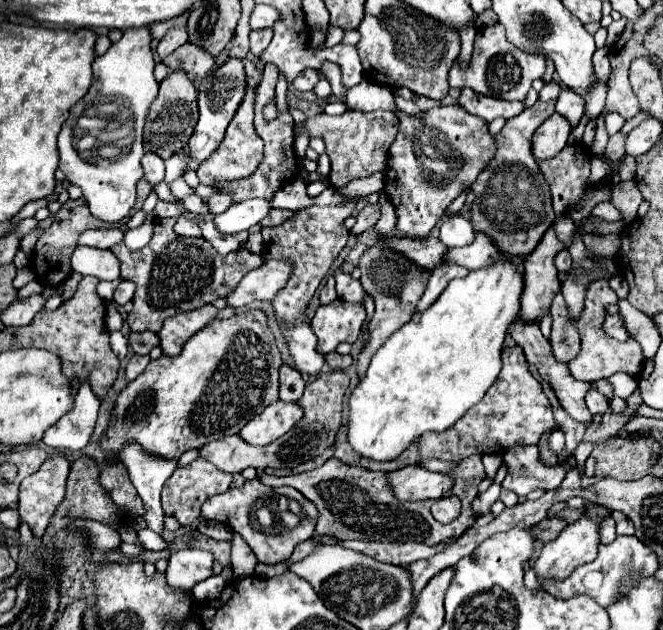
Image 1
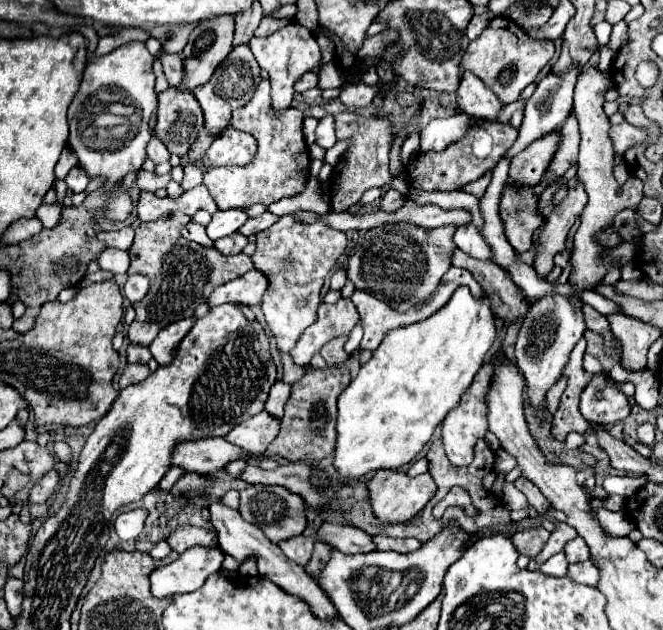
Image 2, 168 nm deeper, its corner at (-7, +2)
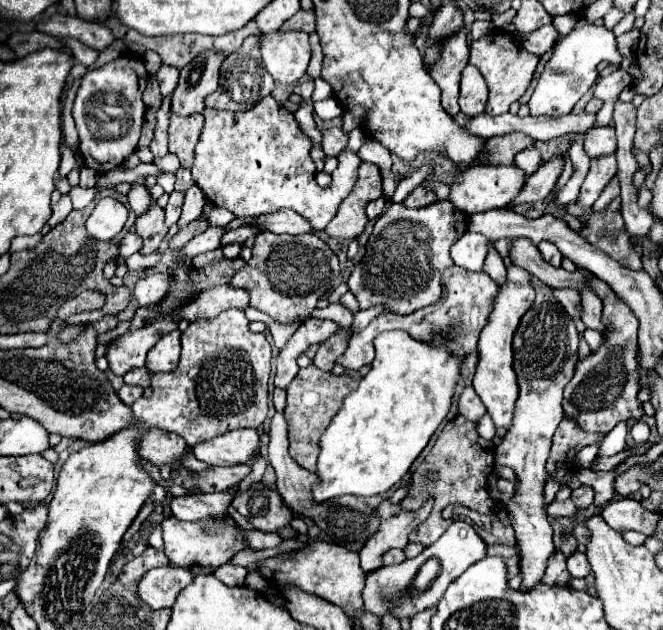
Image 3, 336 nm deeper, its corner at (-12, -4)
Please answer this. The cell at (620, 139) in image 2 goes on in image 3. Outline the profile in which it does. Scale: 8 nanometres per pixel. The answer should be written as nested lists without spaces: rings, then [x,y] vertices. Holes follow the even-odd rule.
[[[594,127],[584,135],[584,151],[588,157],[610,155],[616,151],[614,129],[610,127]]]

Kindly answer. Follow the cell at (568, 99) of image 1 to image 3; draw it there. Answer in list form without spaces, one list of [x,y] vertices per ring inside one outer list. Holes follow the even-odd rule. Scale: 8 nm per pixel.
[[[562,153],[552,157],[550,161],[546,161],[534,175],[528,177],[528,181],[524,183],[524,189],[516,195],[516,201],[512,201],[508,205],[508,209],[514,209],[516,205],[522,205],[522,203],[544,201],[552,193],[554,183],[558,179],[558,175],[562,173],[562,167],[564,167]]]

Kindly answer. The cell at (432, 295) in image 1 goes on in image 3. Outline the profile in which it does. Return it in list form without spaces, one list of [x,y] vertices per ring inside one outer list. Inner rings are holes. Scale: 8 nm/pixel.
[[[452,265],[442,273],[442,297],[434,305],[434,311],[424,317],[424,321],[416,321],[416,311],[410,315],[384,313],[384,315],[376,317],[374,321],[370,321],[370,325],[366,329],[362,329],[360,333],[354,333],[350,337],[348,349],[344,351],[342,357],[336,359],[336,365],[342,365],[344,369],[350,369],[350,371],[358,371],[362,365],[372,363],[372,359],[374,359],[372,341],[376,335],[380,335],[382,331],[388,331],[388,329],[404,329],[416,341],[428,343],[432,347],[448,349],[454,357],[464,359],[478,345],[478,335],[488,321],[488,313],[490,313],[492,299],[496,297],[496,293],[498,293],[498,285],[484,271],[474,273],[474,271],[466,271],[466,269]]]

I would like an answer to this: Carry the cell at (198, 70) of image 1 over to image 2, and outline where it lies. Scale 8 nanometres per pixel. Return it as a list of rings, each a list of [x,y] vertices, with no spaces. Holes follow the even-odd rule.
[[[163,55],[161,57],[165,77],[171,87],[177,87],[183,81],[183,55]]]

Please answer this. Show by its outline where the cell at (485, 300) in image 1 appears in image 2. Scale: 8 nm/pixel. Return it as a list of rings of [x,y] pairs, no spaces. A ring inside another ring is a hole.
[[[459,287],[459,291],[455,291],[455,295],[449,299],[447,307],[435,311],[433,317],[391,331],[373,351],[371,361],[361,365],[359,375],[339,397],[339,437],[335,449],[335,467],[339,473],[345,477],[361,477],[369,471],[399,469],[407,465],[425,447],[435,427],[449,415],[449,411],[459,407],[459,399],[467,387],[471,387],[495,339],[497,325],[491,301],[485,295],[475,299],[467,287]]]

